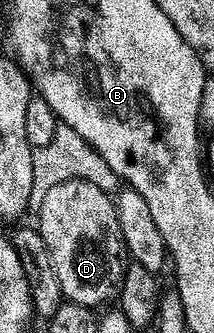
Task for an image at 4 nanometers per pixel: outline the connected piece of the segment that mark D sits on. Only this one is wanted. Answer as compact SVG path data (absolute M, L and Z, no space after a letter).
M81 179L59 184L47 193L46 200L43 201L38 213L38 219L40 219L38 223L40 235L42 240L46 240L48 261L60 281L61 295L68 302L76 302L80 306L89 308L97 308L96 306L110 301L111 298L113 301L124 285L124 272L130 258L120 233L119 212L113 195Z

